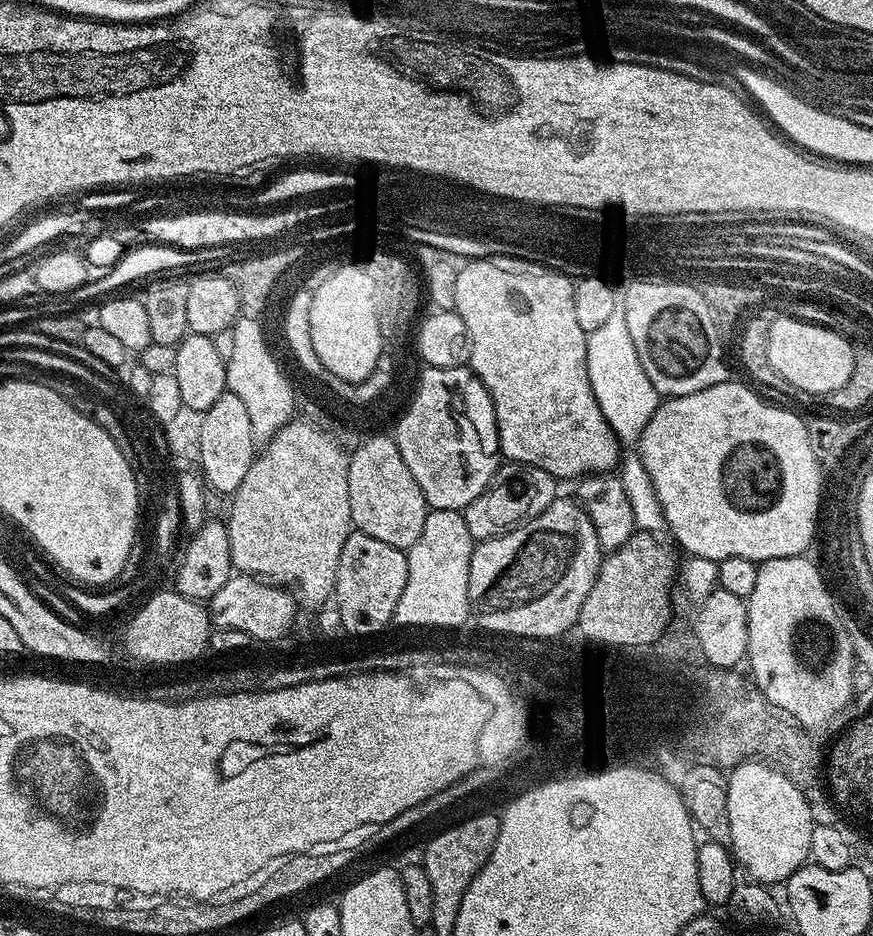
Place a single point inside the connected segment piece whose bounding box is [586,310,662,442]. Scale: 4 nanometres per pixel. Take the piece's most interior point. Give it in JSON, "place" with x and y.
{"place":[627,398]}

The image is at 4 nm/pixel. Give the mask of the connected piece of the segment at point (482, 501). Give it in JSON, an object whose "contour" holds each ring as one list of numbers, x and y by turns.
{"contour":[[505,463,496,469,495,482,489,484,485,492,478,494,478,498,474,498,474,502,463,509,466,530,470,530,472,539,476,542,506,534,542,514,542,510,546,510,550,502,557,500,556,487,556,477,546,470,531,468,529,464]]}

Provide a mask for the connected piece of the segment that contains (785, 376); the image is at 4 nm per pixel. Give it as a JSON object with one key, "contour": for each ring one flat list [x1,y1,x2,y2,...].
{"contour":[[785,314,780,319,773,319,768,328,768,360,781,381,806,388,815,387,817,392,844,385,850,379,847,349,851,340,836,333,834,329,792,316]]}

